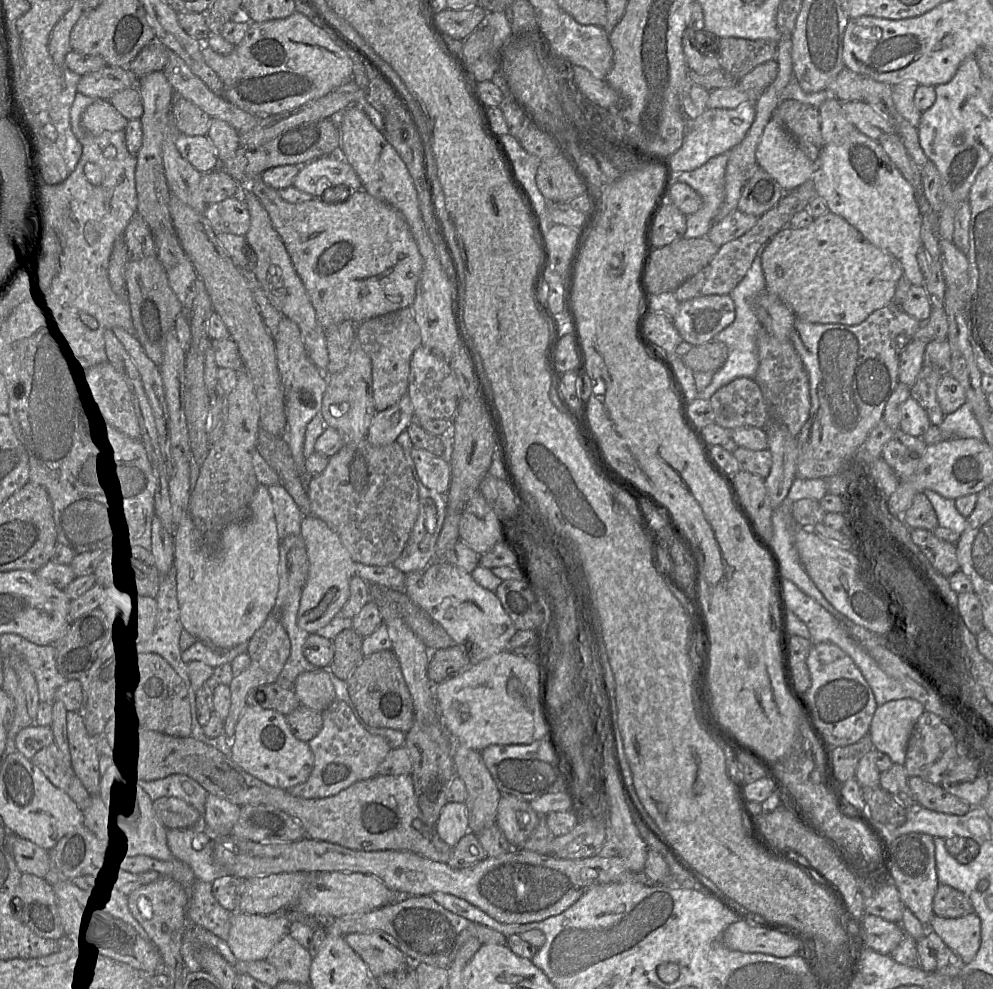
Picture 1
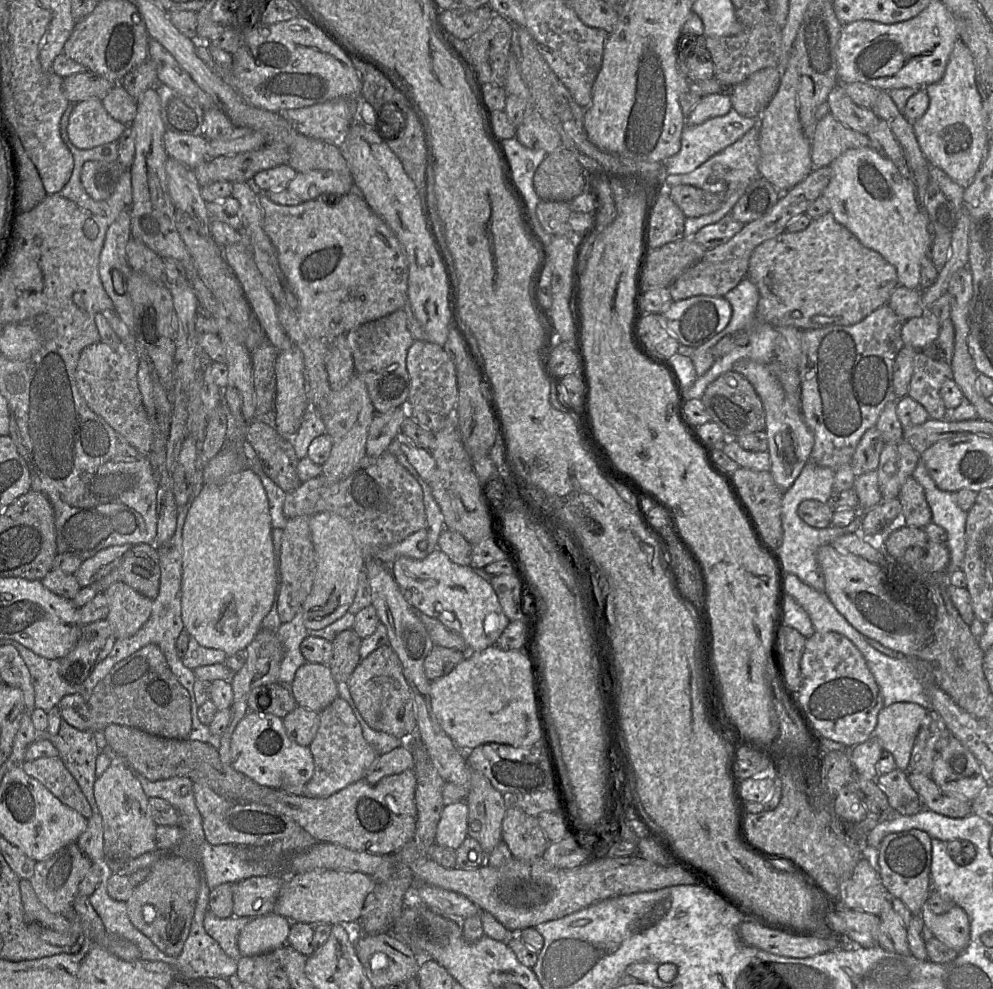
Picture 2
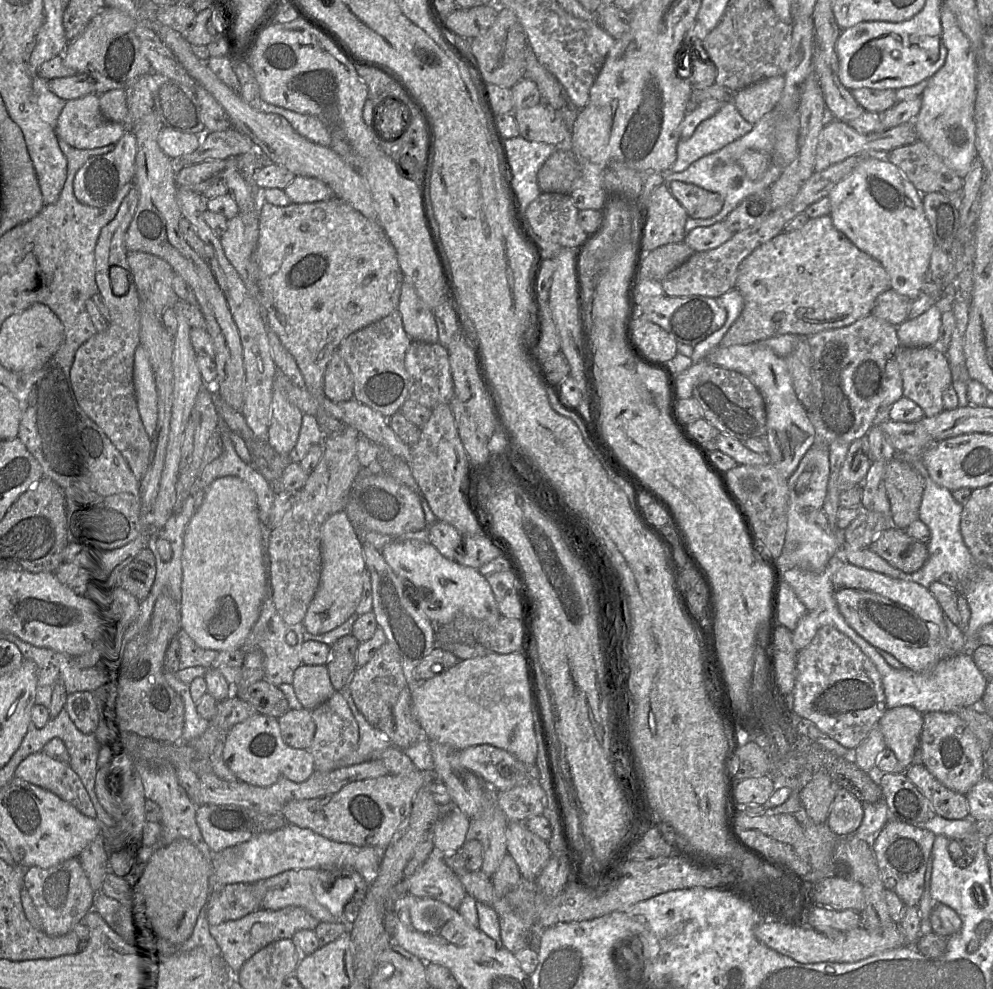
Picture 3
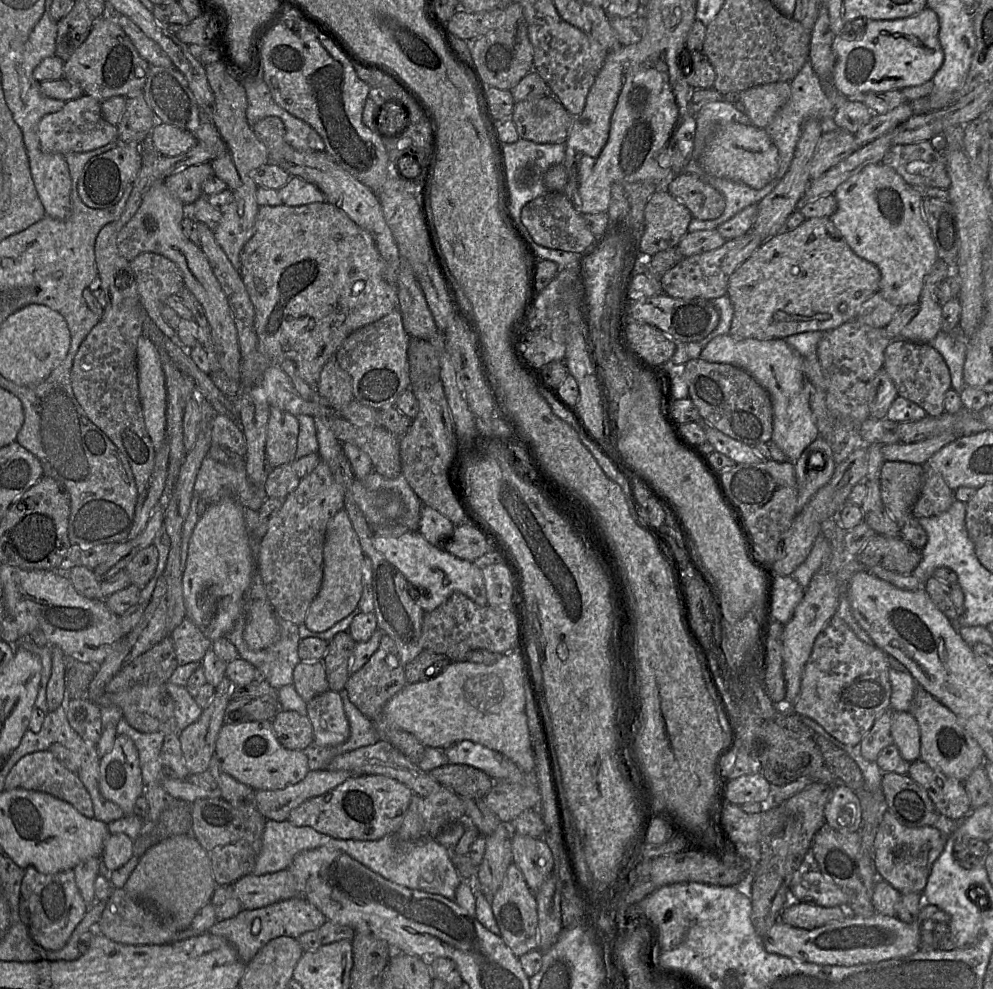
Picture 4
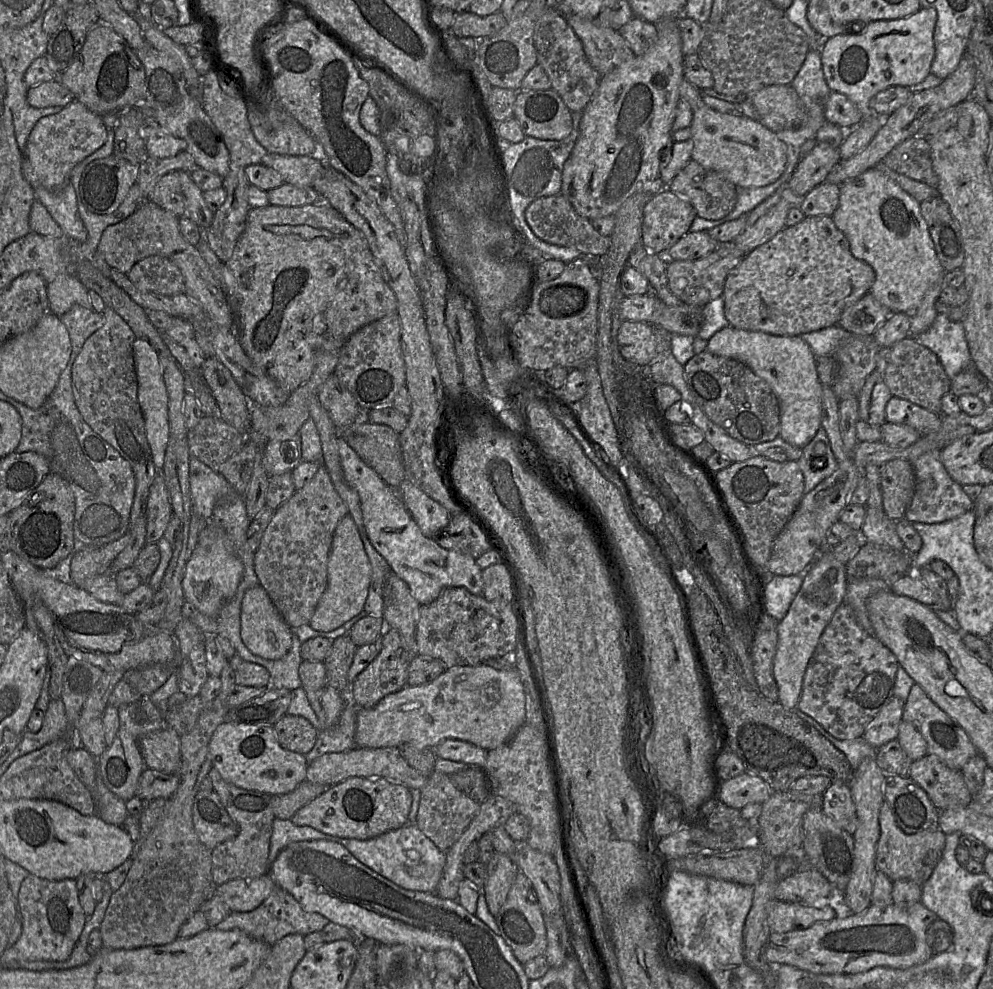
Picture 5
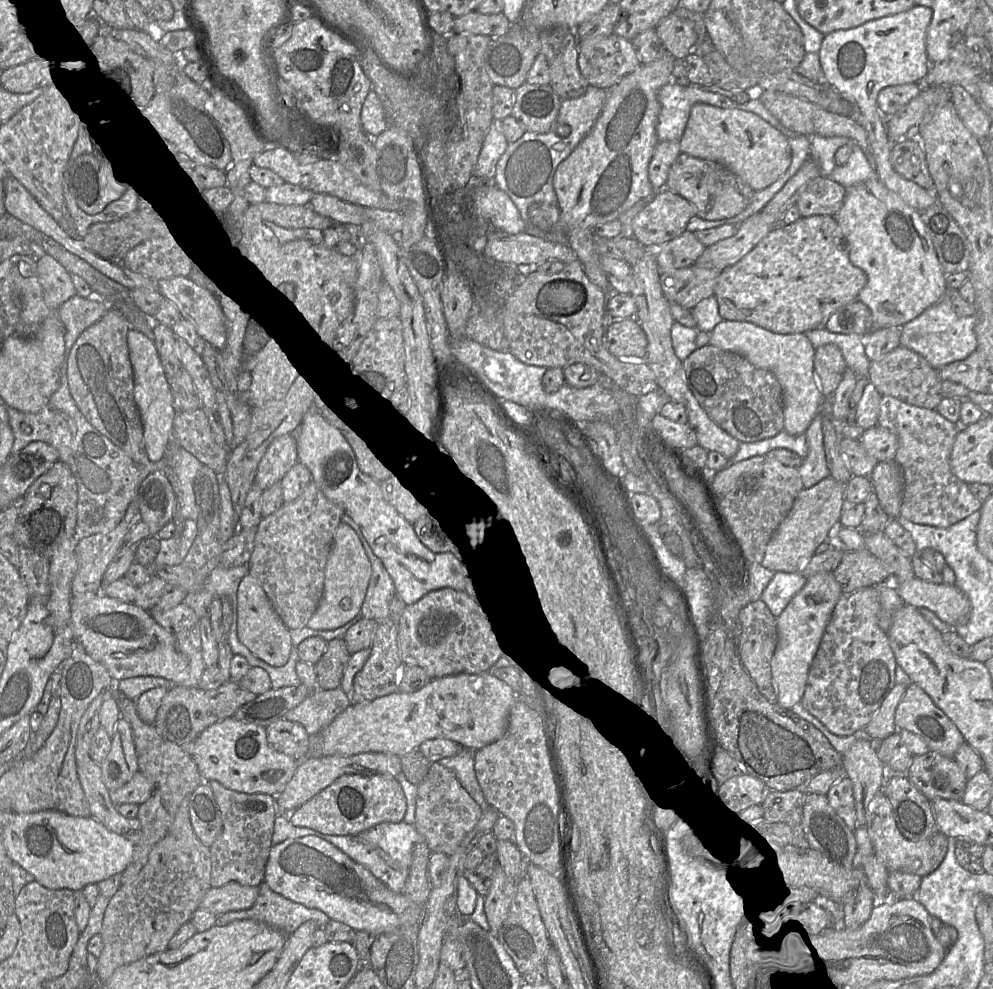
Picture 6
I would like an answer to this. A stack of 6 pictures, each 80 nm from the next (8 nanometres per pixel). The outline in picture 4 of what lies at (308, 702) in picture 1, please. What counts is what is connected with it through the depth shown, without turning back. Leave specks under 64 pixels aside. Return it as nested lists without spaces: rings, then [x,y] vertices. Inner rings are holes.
[[[320,660],[298,663],[293,671],[292,685],[307,703],[327,691],[329,687],[323,662]]]

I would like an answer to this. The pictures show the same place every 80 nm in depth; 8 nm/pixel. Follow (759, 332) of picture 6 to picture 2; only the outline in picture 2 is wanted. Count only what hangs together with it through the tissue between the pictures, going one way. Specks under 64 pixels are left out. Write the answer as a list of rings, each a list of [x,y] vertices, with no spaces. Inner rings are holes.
[[[740,360],[734,364],[732,371],[741,374],[752,384],[763,404],[768,453],[771,458],[770,473],[784,494],[793,485],[809,460],[814,445],[813,434],[802,418],[800,405],[790,404],[782,384],[768,365],[752,360]]]

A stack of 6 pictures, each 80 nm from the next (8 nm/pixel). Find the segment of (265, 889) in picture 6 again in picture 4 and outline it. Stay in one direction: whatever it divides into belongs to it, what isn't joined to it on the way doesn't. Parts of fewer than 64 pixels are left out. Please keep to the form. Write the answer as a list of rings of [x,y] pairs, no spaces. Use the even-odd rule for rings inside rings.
[[[293,897],[259,909],[242,910],[235,917],[217,922],[209,929],[209,933],[225,938],[233,945],[241,961],[248,963],[268,942],[283,936],[297,939],[306,932],[317,931],[326,922],[327,919],[325,916],[315,906],[310,904],[303,897]]]

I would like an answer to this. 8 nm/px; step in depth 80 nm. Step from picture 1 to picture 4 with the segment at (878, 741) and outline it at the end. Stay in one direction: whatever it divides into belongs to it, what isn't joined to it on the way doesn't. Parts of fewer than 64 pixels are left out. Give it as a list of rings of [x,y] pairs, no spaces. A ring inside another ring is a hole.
[[[893,712],[891,734],[904,760],[913,763],[920,759],[920,730],[909,712]]]

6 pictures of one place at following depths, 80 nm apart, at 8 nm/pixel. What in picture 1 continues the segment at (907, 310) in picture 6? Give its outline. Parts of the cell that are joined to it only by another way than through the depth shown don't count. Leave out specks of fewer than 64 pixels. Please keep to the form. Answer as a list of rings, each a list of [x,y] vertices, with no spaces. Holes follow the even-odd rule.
[[[854,131],[843,141],[824,145],[816,162],[815,175],[816,193],[827,204],[828,210],[846,220],[869,243],[892,255],[903,269],[903,275],[913,286],[924,285],[916,254],[921,241],[921,215],[909,182],[893,165],[877,141]]]

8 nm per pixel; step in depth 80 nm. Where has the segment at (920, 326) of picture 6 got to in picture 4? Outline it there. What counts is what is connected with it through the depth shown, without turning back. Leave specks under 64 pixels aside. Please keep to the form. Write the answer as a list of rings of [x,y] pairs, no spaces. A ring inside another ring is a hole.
[[[942,330],[928,344],[935,348],[944,358],[951,376],[951,389],[960,393],[965,383],[963,369],[966,360],[966,338],[945,333]]]

